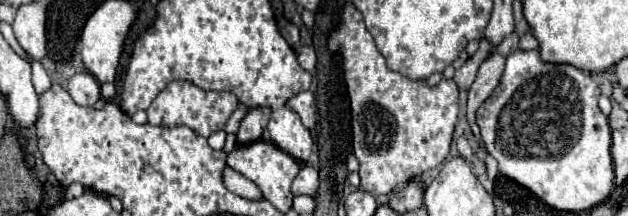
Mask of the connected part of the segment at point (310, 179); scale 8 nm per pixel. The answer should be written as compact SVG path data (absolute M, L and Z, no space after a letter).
M304 165L292 183L294 195L314 195L318 189L318 171L310 165Z

